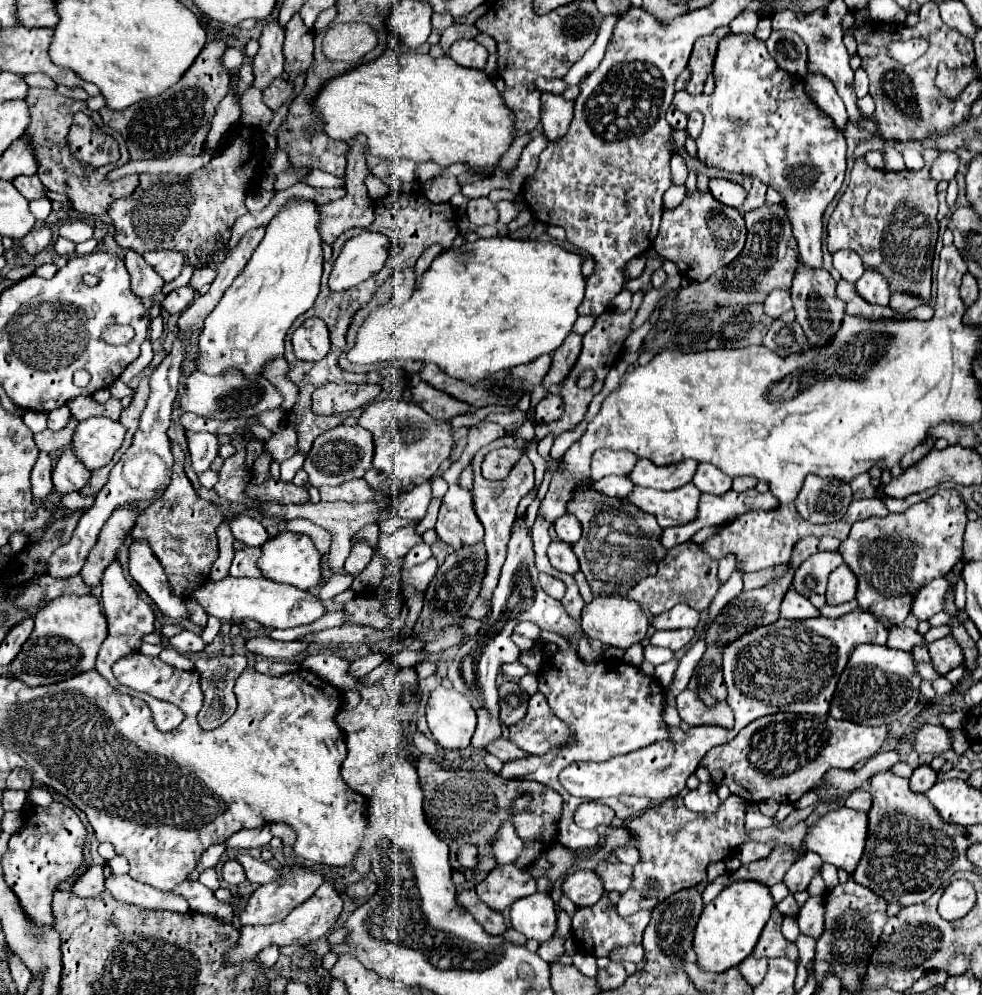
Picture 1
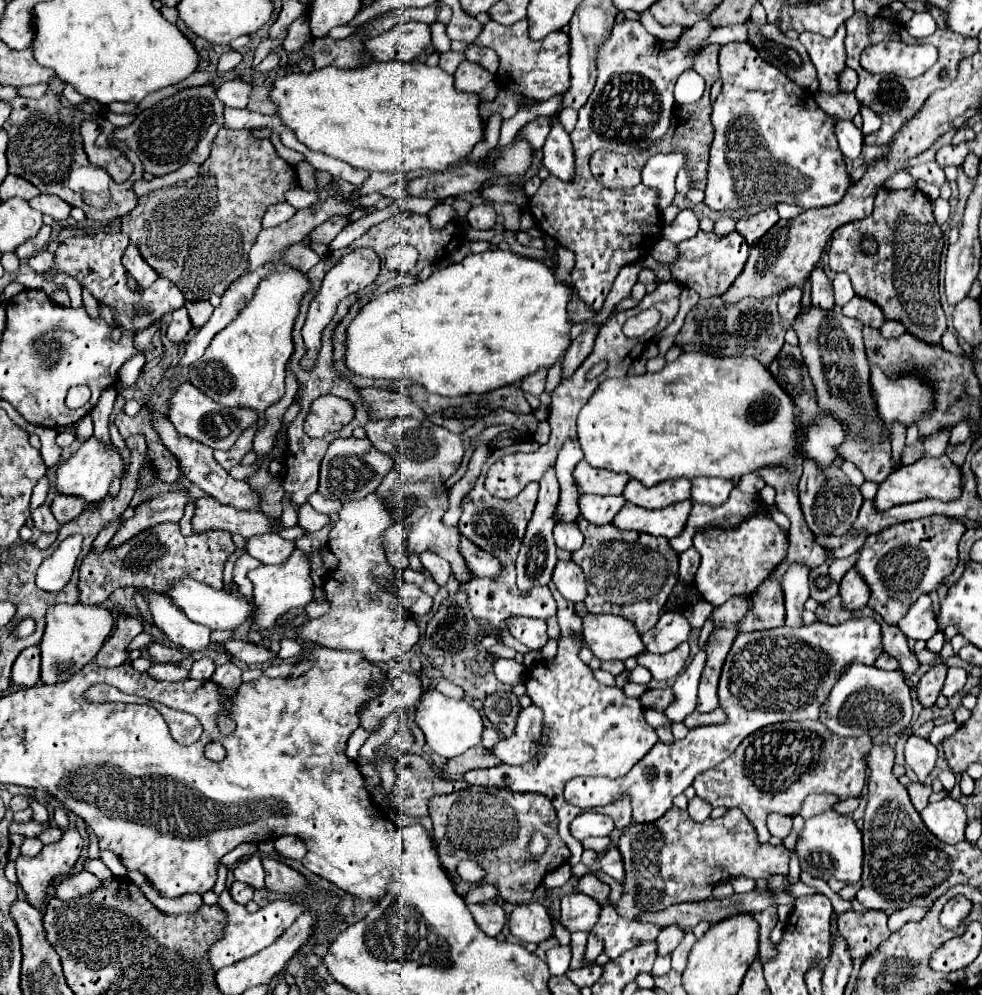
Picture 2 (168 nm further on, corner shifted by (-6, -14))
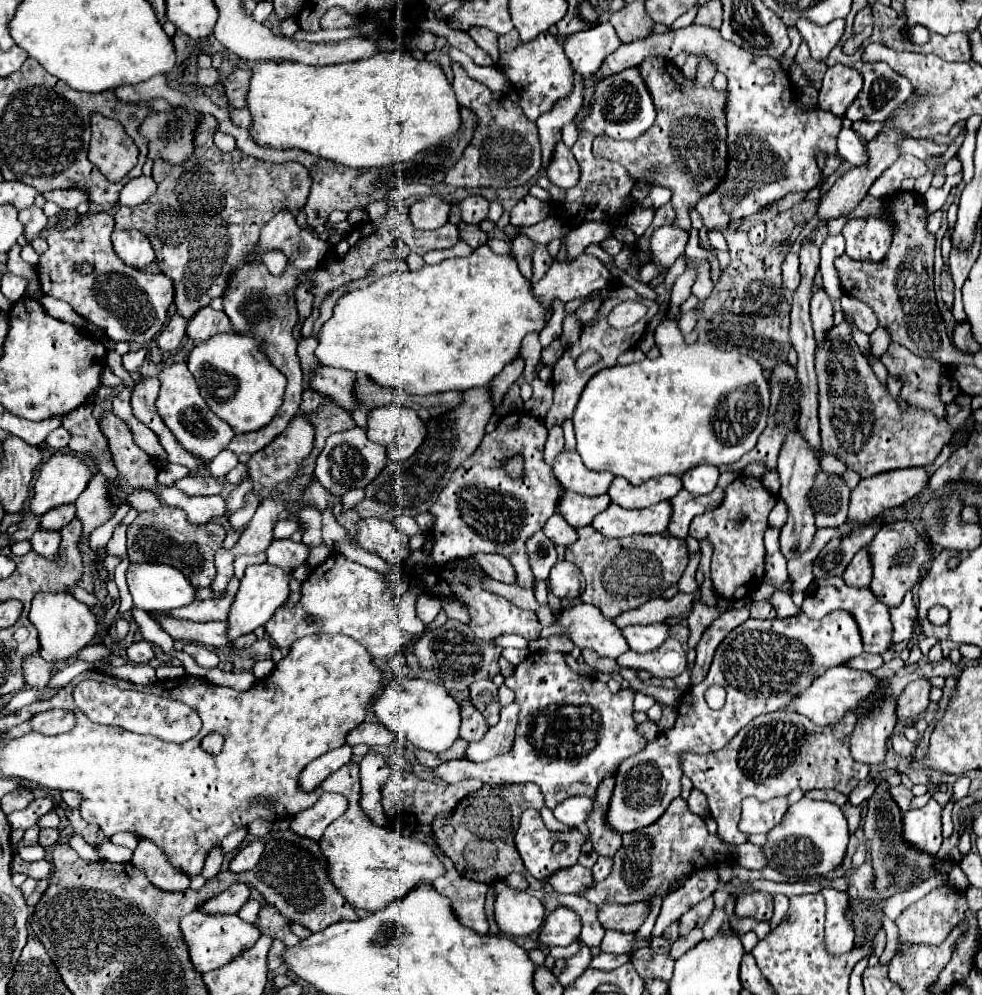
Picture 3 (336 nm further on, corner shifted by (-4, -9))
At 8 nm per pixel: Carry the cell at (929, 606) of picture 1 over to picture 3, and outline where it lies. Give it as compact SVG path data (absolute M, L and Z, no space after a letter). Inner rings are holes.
M911 593L905 595L903 603L889 609L891 623L893 623L893 645L911 641L913 637L913 621L917 619L917 607L913 605Z

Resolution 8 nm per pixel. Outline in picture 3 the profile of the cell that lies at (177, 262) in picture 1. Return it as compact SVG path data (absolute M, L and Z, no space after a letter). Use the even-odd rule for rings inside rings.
M91 213L81 217L69 229L51 233L47 237L49 249L41 255L37 275L43 295L67 302L77 315L103 329L109 339L143 345L155 339L163 329L167 309L173 303L173 281L163 273L139 271L125 265L113 251L111 234L114 229L115 219L109 213ZM93 253L103 257L95 259ZM83 261L95 265L91 275L81 277L73 271L73 265Z

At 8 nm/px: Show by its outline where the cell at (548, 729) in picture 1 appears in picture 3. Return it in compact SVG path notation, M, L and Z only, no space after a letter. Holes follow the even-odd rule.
M515 703L503 707L499 723L495 727L489 727L481 741L469 743L469 747L465 749L465 759L469 759L469 761L487 761L495 755L509 753L509 749L513 747L513 737L515 737L515 727L517 727L517 713L519 713L519 707Z

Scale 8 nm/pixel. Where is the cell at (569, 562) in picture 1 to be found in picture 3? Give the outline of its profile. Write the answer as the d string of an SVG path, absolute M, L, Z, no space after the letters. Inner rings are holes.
M557 561L549 575L549 591L559 599L575 599L583 593L583 575L577 565L569 561Z

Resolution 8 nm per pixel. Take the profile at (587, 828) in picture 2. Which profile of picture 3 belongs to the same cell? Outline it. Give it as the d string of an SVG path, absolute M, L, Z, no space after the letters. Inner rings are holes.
M569 797L565 801L561 801L555 809L553 815L557 821L561 821L567 827L577 827L579 823L583 823L587 819L587 815L593 809L593 801L589 797Z

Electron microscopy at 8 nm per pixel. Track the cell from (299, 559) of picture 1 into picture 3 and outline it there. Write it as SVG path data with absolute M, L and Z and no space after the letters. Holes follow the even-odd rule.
M269 563L251 565L245 569L239 591L237 591L235 601L233 601L229 615L227 615L227 635L231 641L235 641L241 635L253 633L257 627L265 625L275 615L275 611L289 597L289 583L287 581L289 581L289 573L283 571L281 567L275 567Z

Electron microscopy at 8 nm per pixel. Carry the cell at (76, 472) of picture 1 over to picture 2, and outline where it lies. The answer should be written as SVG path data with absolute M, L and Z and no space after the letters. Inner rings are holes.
M55 496L53 504L51 504L51 512L57 518L59 524L65 524L69 520L73 520L75 516L79 516L85 508L85 500L79 500L79 496Z

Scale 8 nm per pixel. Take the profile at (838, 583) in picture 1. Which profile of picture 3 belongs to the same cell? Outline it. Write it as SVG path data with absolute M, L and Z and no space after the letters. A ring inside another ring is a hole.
M863 547L855 557L853 561L849 563L849 567L845 569L843 573L843 581L847 585L855 585L855 587L869 587L871 583L871 559L869 559L869 551L867 547Z

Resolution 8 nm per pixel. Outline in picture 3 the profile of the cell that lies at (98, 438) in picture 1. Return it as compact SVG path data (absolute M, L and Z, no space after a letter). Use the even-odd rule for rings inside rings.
M61 451L55 453L39 469L29 511L35 515L43 515L53 507L75 503L77 497L85 491L91 475L93 473L87 463L83 463L77 455Z

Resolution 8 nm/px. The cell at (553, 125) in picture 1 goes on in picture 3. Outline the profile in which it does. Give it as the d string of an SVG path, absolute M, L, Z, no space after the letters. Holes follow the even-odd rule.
M559 143L555 149L555 157L549 165L549 169L545 171L545 175L549 177L549 181L561 189L569 189L575 187L579 181L579 165L573 159L571 149L565 143Z

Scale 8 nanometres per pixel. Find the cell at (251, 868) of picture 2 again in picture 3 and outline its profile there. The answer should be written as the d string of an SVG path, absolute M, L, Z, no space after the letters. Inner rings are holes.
M247 839L243 843L243 847L233 855L231 863L229 863L229 869L233 873L241 873L241 871L249 871L257 865L261 853L263 853L263 841L261 839Z

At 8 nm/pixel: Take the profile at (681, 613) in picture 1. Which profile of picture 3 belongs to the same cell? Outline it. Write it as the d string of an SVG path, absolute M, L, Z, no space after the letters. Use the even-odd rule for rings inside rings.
M651 623L651 625L629 625L623 627L621 633L625 635L625 641L629 643L629 649L637 653L655 651L667 637L669 637L669 625L665 623Z

